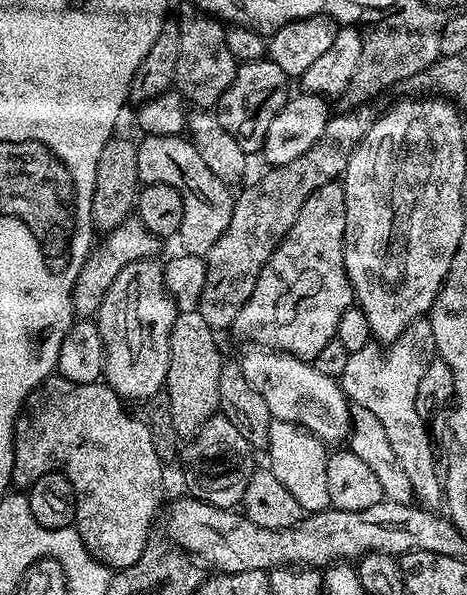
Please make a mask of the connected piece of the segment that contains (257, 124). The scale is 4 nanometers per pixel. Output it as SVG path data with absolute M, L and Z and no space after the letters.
M263 58L256 62L238 65L236 78L232 78L232 86L224 90L216 105L216 115L220 126L240 142L242 149L248 154L259 151L268 134L268 126L272 126L272 118L285 106L288 99L286 92L288 78L276 62Z

